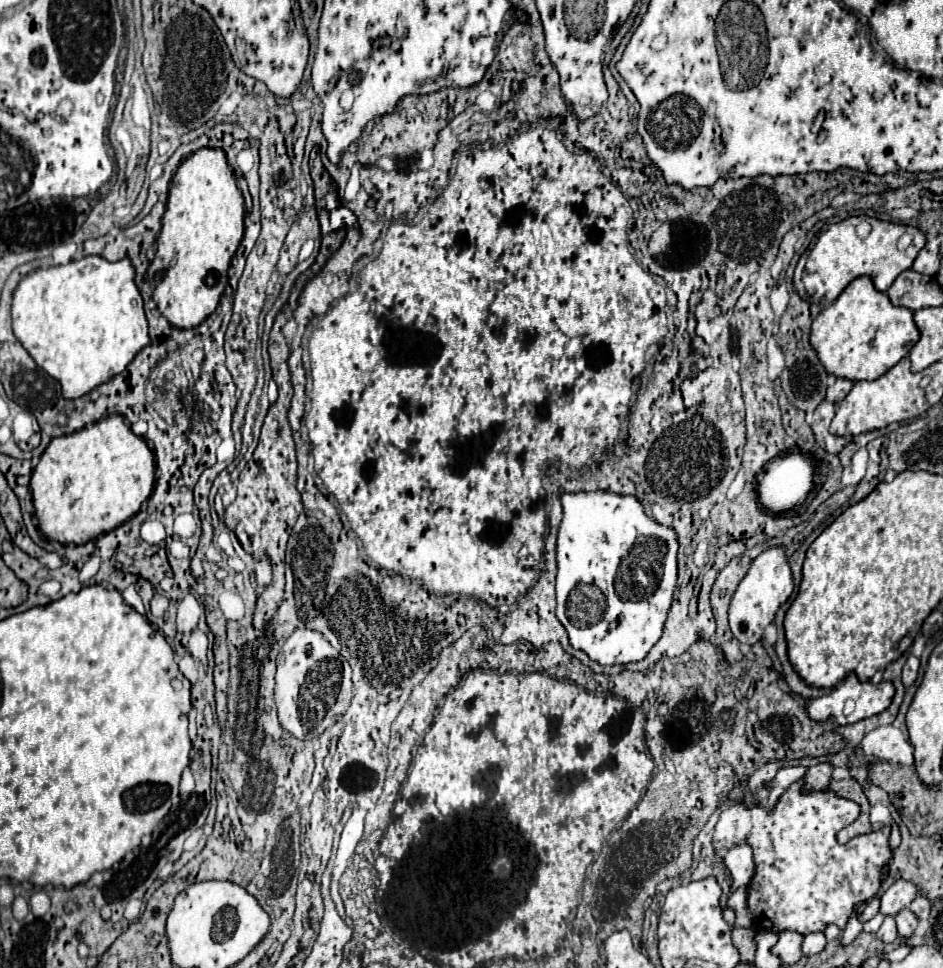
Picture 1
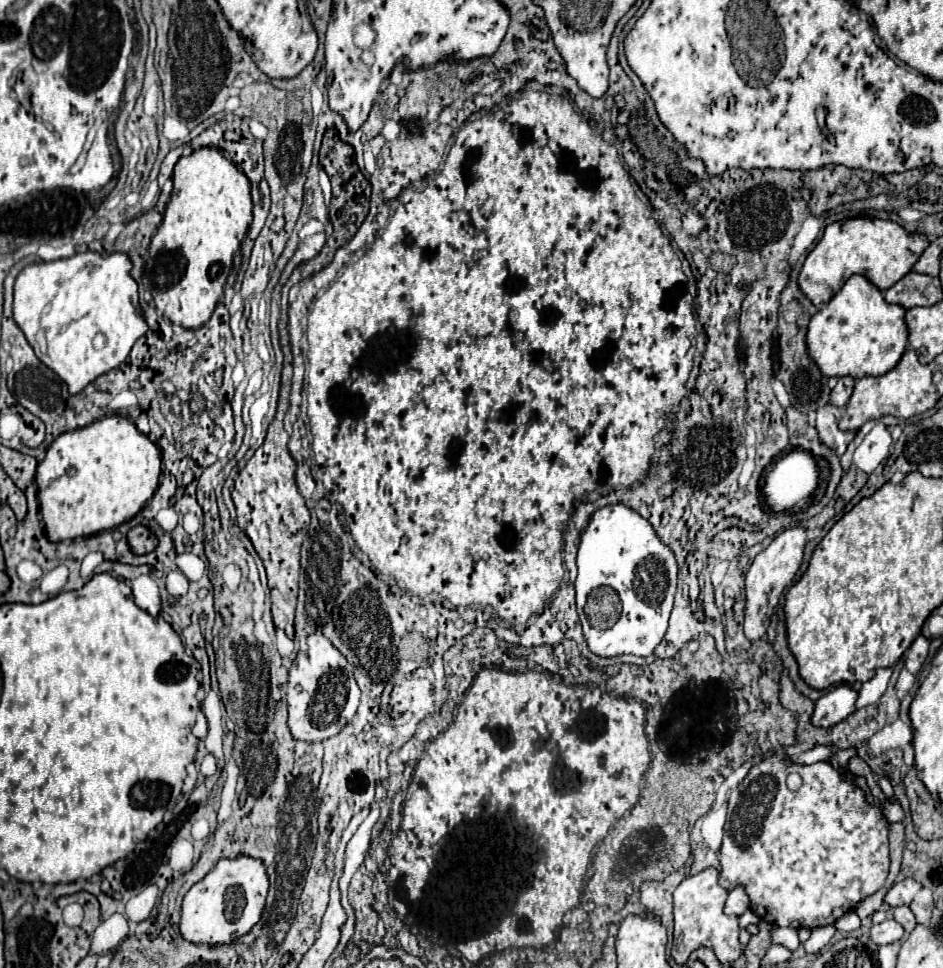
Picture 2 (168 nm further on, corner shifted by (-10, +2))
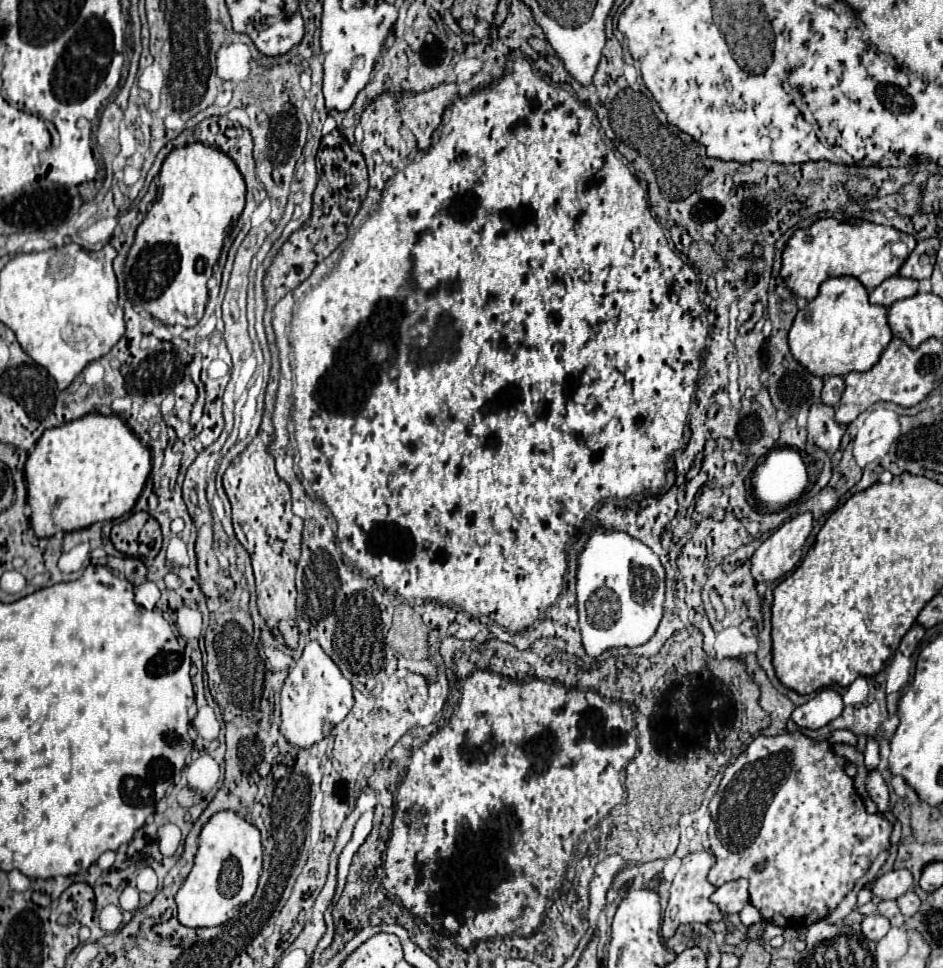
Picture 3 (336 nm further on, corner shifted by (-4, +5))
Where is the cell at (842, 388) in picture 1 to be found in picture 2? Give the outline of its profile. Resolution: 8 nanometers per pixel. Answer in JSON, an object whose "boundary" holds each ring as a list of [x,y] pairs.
{"boundary":[[[840,377],[836,387],[830,393],[830,403],[836,407],[844,407],[852,395],[852,389],[854,389],[854,379],[852,377]]]}

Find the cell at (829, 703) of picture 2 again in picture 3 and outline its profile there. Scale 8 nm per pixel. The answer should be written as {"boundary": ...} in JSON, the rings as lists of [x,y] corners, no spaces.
{"boundary":[[[824,688],[812,700],[798,706],[792,712],[792,720],[800,728],[818,730],[818,728],[826,726],[828,722],[832,722],[834,718],[838,718],[842,714],[842,708],[844,708],[842,696],[832,688]]]}

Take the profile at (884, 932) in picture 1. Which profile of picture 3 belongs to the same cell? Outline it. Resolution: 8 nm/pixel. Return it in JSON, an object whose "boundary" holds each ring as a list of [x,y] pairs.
{"boundary":[[[870,914],[862,920],[862,934],[868,940],[880,940],[886,936],[886,932],[890,930],[890,922],[884,916],[878,914]]]}

